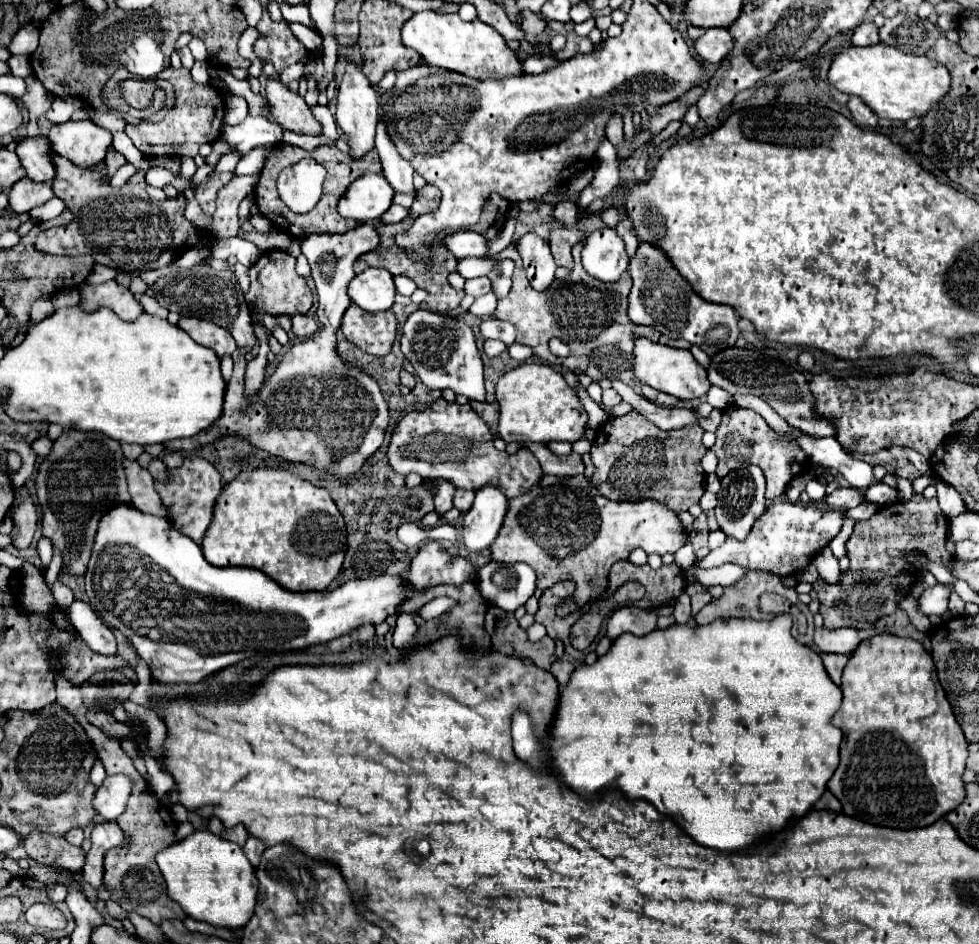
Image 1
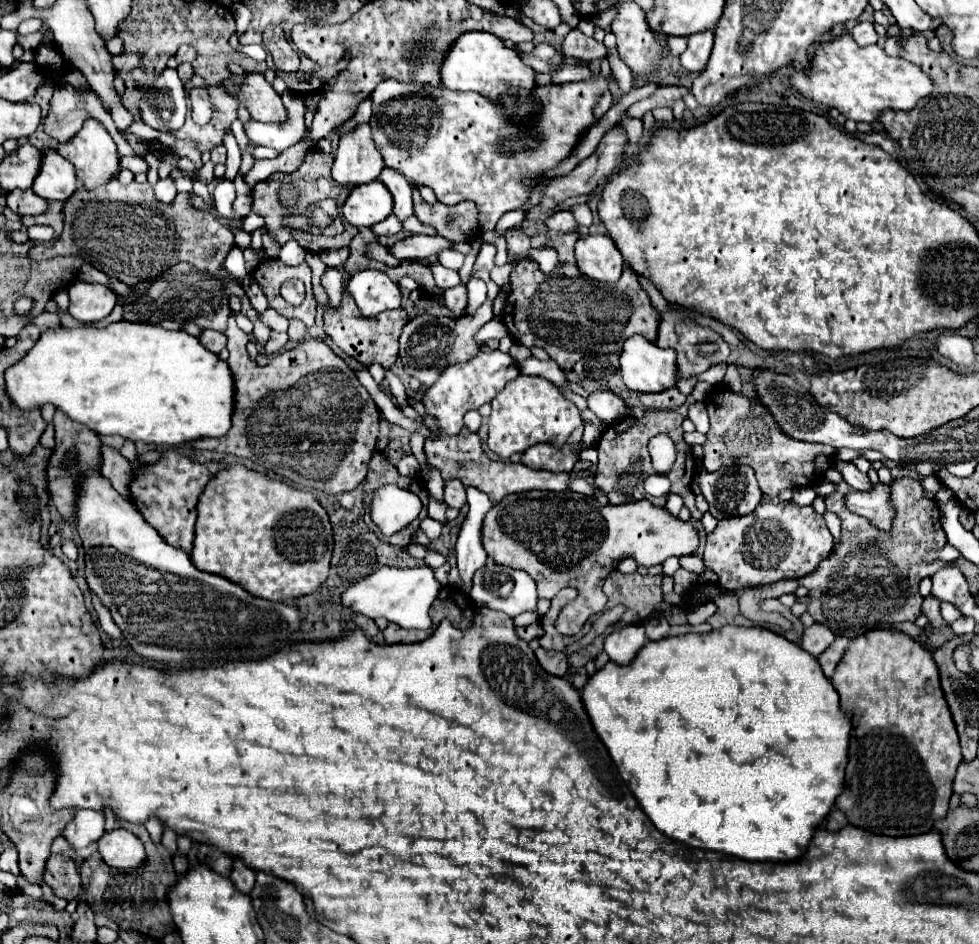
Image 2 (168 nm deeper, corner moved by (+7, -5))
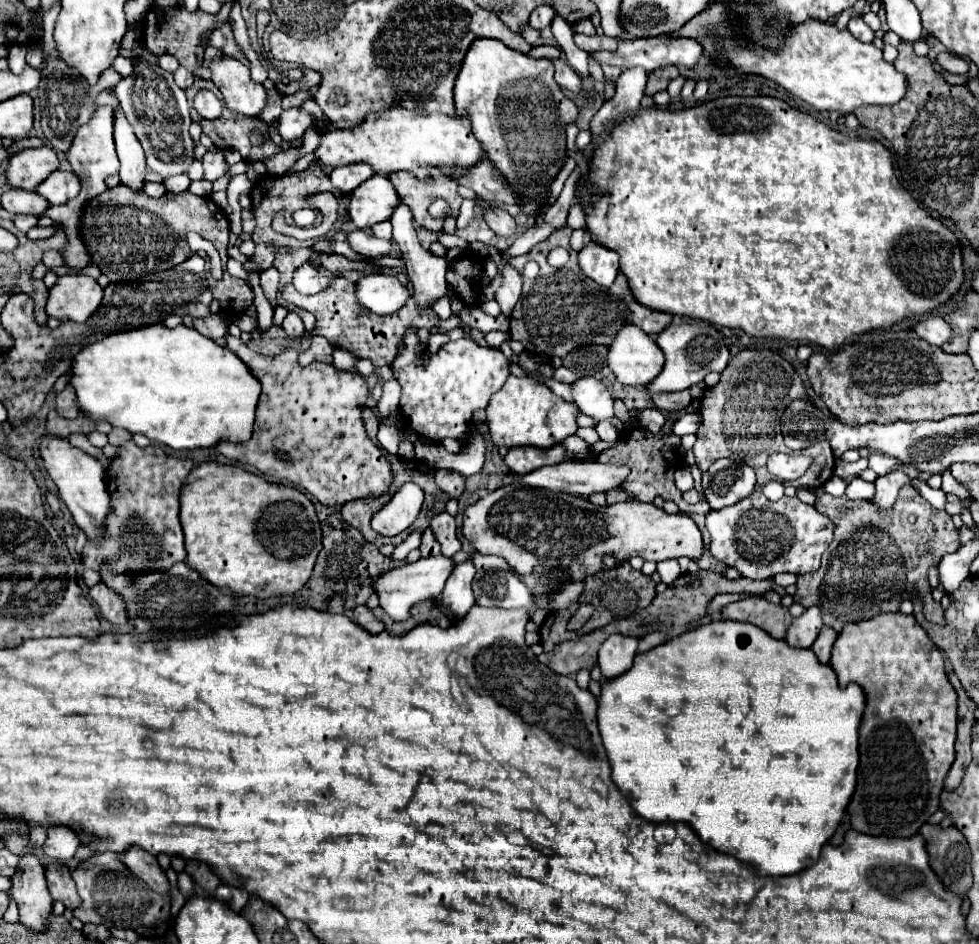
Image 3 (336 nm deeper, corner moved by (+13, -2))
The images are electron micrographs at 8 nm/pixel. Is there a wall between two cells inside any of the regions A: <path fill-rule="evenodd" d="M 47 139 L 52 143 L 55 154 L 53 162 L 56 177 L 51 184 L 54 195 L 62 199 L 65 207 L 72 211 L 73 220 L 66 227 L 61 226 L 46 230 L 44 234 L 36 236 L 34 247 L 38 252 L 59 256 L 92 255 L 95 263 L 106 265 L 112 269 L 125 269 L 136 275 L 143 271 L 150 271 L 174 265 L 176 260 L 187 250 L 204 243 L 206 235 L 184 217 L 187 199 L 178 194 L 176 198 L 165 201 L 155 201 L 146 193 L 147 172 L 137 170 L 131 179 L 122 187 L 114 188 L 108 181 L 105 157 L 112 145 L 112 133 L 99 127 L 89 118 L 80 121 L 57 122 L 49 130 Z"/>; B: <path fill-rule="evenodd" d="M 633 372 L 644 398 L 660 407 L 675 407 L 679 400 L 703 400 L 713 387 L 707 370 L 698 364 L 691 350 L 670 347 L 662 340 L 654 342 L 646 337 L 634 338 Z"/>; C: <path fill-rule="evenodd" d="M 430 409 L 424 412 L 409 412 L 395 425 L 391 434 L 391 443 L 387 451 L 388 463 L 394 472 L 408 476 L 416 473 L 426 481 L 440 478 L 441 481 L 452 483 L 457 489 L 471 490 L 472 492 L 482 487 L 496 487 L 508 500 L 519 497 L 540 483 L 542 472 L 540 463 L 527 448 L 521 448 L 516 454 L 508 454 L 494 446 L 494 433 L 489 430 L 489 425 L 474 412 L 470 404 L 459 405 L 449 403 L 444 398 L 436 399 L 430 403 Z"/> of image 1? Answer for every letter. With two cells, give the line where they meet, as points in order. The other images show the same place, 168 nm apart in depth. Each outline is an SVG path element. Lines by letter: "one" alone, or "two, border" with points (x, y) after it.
A: two, border (55, 154), (64, 156), (83, 168), (94, 167), (99, 162), (104, 162)
B: two, border (639, 385), (641, 383), (648, 384), (679, 399)
C: one

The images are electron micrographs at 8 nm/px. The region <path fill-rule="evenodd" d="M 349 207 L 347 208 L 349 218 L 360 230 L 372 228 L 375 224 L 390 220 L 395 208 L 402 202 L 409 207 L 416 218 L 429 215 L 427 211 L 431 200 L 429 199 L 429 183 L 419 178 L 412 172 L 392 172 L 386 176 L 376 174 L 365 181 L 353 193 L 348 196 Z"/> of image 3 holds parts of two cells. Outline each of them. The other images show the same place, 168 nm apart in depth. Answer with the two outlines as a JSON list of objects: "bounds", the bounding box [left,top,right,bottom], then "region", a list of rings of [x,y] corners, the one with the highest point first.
[{"bounds":[386,171,431,218],"region":[[[404,171],[388,173],[386,177],[397,188],[401,202],[416,218],[430,214],[427,211],[431,203],[428,181],[419,180],[414,173]]]},{"bounds":[348,174,401,230],"region":[[[376,174],[365,181],[348,196],[349,218],[360,230],[390,220],[401,199],[397,188],[388,177]]]}]

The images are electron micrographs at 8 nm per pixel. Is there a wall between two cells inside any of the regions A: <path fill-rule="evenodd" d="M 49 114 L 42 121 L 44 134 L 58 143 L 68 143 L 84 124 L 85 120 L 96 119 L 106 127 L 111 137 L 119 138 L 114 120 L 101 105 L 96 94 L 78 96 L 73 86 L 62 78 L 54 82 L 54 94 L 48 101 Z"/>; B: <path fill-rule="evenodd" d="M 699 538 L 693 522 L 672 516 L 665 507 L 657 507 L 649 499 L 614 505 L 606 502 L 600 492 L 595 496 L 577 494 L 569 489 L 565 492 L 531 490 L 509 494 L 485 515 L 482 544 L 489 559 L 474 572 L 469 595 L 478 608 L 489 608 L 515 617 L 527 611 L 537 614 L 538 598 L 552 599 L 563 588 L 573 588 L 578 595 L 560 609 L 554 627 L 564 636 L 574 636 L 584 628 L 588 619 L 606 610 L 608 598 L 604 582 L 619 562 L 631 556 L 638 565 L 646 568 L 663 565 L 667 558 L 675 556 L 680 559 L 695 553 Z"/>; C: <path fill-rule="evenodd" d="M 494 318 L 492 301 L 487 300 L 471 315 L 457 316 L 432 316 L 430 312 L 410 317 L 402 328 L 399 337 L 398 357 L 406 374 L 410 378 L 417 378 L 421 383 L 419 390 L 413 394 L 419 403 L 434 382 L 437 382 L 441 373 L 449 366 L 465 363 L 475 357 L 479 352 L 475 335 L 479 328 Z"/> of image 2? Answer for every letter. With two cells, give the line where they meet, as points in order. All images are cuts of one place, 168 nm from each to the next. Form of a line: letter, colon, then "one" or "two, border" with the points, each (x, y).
A: one
B: two, border (489, 558), (500, 565), (526, 571), (534, 581), (538, 597)
C: one

